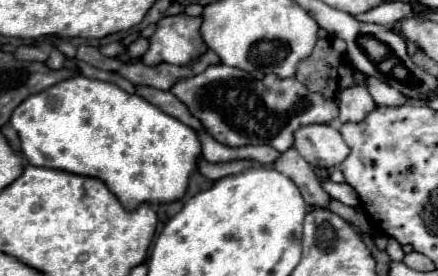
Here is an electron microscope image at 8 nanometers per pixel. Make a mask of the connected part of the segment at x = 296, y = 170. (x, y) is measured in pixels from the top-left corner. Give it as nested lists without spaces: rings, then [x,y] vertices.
[[[289,148],[289,152],[283,152],[273,164],[269,164],[269,168],[289,176],[301,190],[301,196],[307,204],[325,206],[329,202],[329,196],[323,192],[315,172],[295,148]]]

